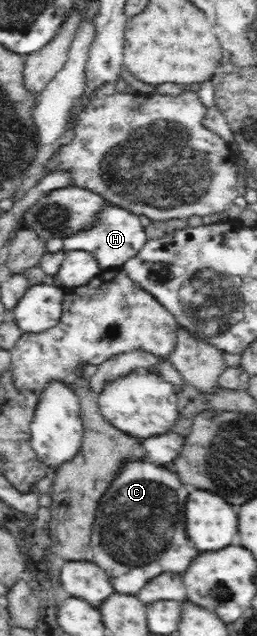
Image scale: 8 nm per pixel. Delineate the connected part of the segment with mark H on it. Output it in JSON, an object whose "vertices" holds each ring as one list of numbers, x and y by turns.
{"vertices":[[108,206,95,229,66,238,63,241,63,250,87,250,96,257,103,270,120,269,140,254,147,240,146,227,142,226,137,214,120,207]]}

